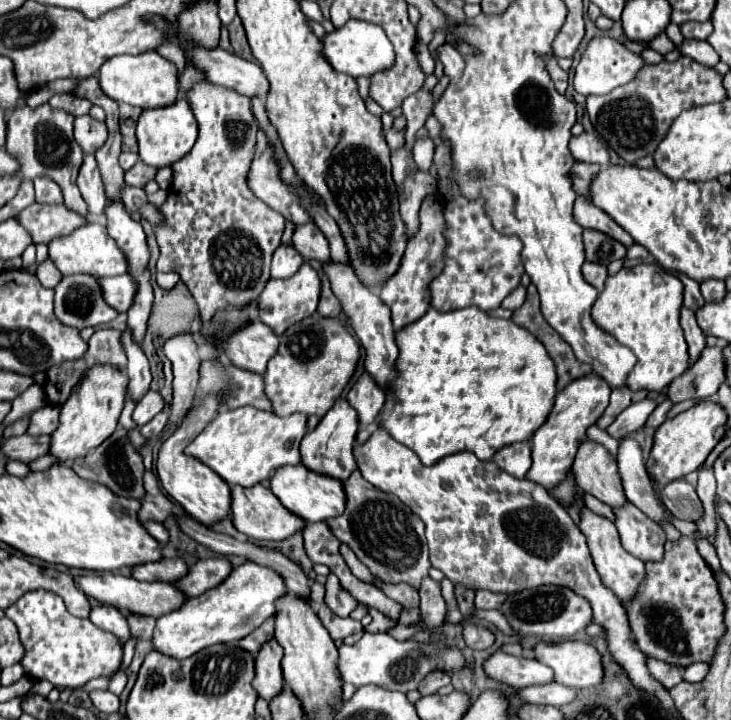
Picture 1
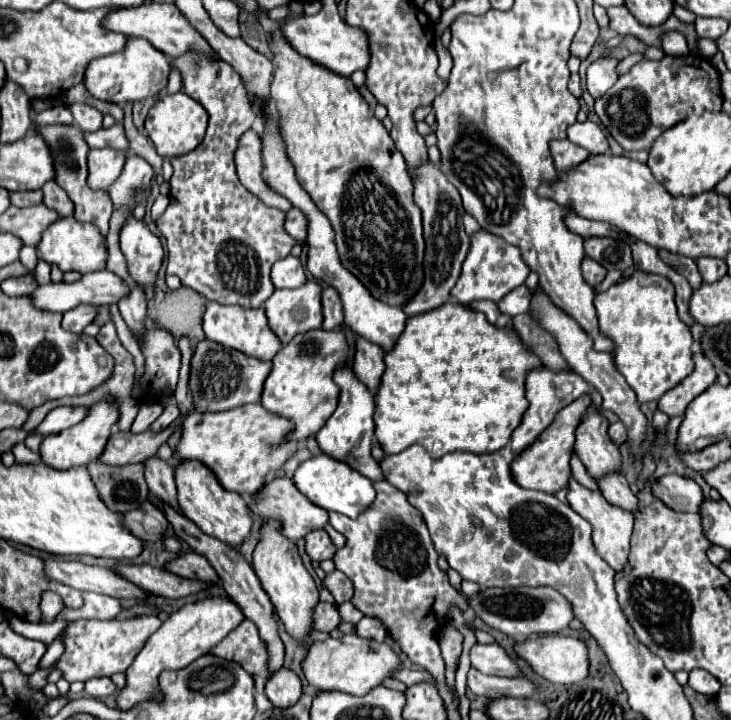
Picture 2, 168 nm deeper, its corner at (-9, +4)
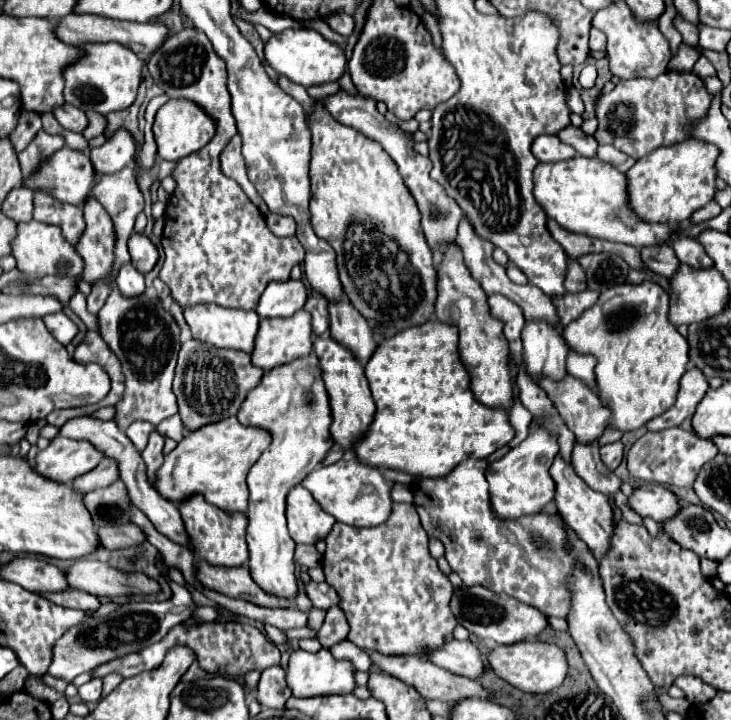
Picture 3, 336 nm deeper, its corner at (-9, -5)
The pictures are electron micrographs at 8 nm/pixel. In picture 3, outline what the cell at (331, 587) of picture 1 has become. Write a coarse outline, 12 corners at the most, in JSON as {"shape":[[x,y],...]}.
{"shape":[[329,583],[305,585],[313,607],[339,605],[339,593]]}

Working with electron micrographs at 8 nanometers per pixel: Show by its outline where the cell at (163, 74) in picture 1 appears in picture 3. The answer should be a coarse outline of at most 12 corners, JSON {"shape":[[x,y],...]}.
{"shape":[[113,41],[83,45],[65,101],[101,115],[127,109],[145,61]]}

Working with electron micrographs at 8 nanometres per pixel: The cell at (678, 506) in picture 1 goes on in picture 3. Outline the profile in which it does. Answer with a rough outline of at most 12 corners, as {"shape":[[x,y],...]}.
{"shape":[[657,483],[637,487],[629,505],[657,523],[681,511],[679,497]]}

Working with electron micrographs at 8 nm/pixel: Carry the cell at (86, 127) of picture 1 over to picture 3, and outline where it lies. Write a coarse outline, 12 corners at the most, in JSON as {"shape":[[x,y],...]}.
{"shape":[[69,103],[57,107],[55,117],[67,131],[81,133],[87,115]]}

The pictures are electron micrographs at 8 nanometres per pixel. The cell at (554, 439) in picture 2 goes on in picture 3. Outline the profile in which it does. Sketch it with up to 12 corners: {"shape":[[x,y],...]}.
{"shape":[[535,429],[489,465],[499,517],[541,511],[555,497],[557,435]]}

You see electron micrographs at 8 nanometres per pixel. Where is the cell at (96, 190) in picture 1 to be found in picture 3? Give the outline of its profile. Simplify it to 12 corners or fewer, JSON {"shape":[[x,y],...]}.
{"shape":[[119,129],[89,157],[97,175],[133,163],[135,141]]}

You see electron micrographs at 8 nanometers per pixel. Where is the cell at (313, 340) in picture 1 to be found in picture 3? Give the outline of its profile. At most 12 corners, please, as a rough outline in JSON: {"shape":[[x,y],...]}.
{"shape":[[315,353],[267,371],[239,409],[271,431],[247,475],[249,573],[295,599],[285,495],[333,445]]}

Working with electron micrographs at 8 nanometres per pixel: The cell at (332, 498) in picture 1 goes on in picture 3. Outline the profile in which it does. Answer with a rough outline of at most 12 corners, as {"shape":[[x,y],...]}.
{"shape":[[353,453],[301,485],[339,523],[375,527],[389,485]]}

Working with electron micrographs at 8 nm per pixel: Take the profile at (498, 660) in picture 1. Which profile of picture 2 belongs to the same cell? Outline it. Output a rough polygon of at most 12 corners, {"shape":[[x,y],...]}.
{"shape":[[473,644],[471,666],[493,676],[521,674],[497,644]]}

